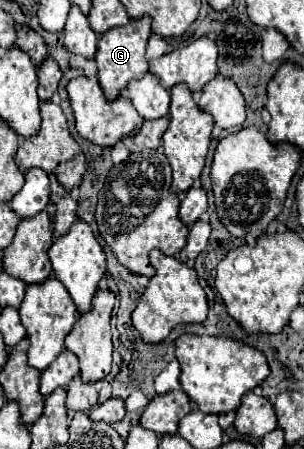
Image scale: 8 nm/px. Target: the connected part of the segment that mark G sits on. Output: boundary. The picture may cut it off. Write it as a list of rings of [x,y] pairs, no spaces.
[[[145,16],[141,20],[129,20],[127,26],[109,30],[107,34],[103,34],[103,38],[99,38],[99,50],[95,62],[99,68],[99,84],[103,88],[107,102],[113,102],[131,80],[139,80],[147,74],[149,66],[145,58],[145,48],[149,36],[151,36],[151,18]]]

